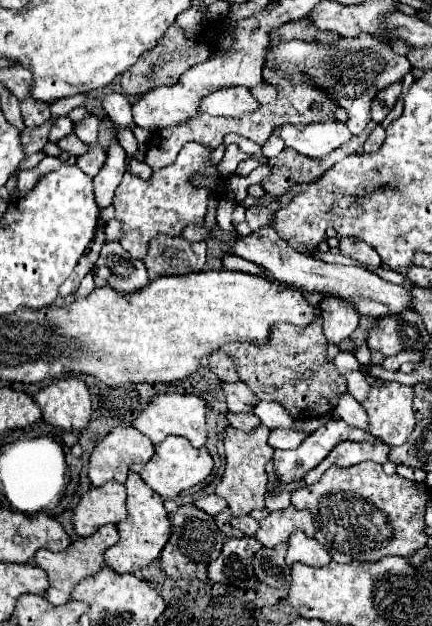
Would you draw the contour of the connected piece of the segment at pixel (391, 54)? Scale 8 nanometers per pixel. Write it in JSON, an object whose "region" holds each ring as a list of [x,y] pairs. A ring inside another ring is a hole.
{"region":[[[361,33],[357,37],[341,37],[331,43],[279,41],[277,45],[269,45],[265,63],[267,59],[273,61],[273,73],[283,79],[293,81],[295,73],[307,73],[313,77],[315,87],[347,111],[347,125],[353,135],[359,135],[371,121],[371,103],[377,91],[391,83],[399,83],[403,75],[411,71],[407,57],[397,55],[387,41],[381,41],[369,33]]]}

